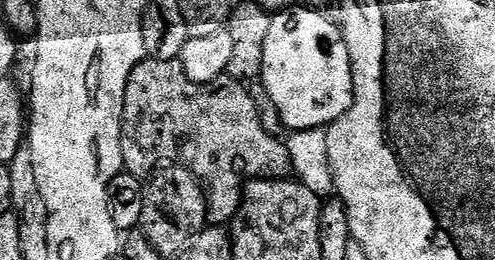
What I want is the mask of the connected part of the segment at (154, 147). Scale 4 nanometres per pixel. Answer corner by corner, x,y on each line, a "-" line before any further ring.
145,58
145,60
133,70
131,77
127,81
125,108
123,109
123,117
121,118
121,161
124,170
128,172
128,174
138,177
149,177
162,165
183,166
201,182
201,188
205,191
205,209
208,222
213,225
232,224
233,218
237,215
237,210
241,208
246,183
251,183
256,179
287,179
290,178
293,170
288,146
286,146
282,140
280,143
275,136
269,135
268,129
265,128
264,121
261,120
261,111
257,108
257,103
253,100
252,93
245,87
248,86
246,86
244,82
228,77
216,79
213,83
196,83
195,81
191,81
191,77
187,77
187,73
183,69
180,59
159,61
158,59

